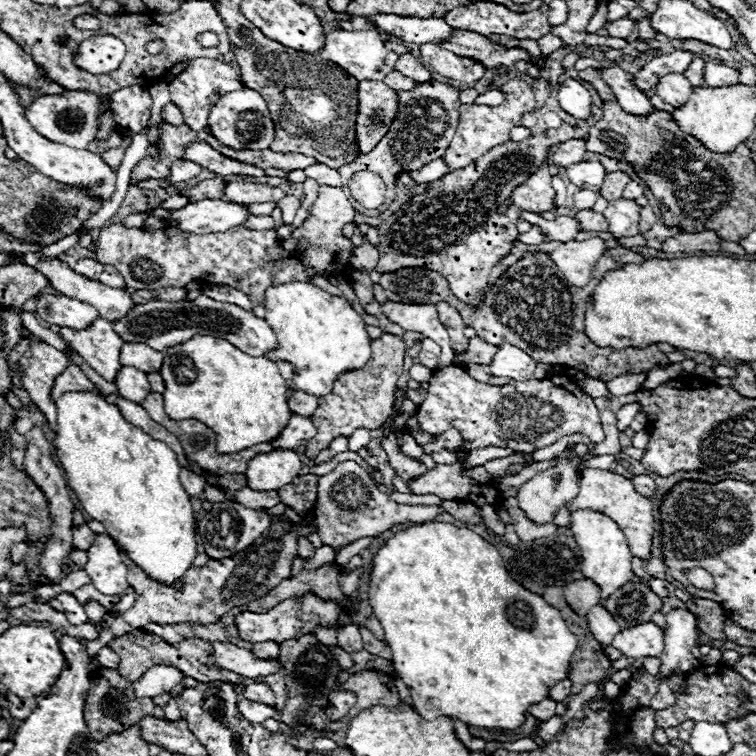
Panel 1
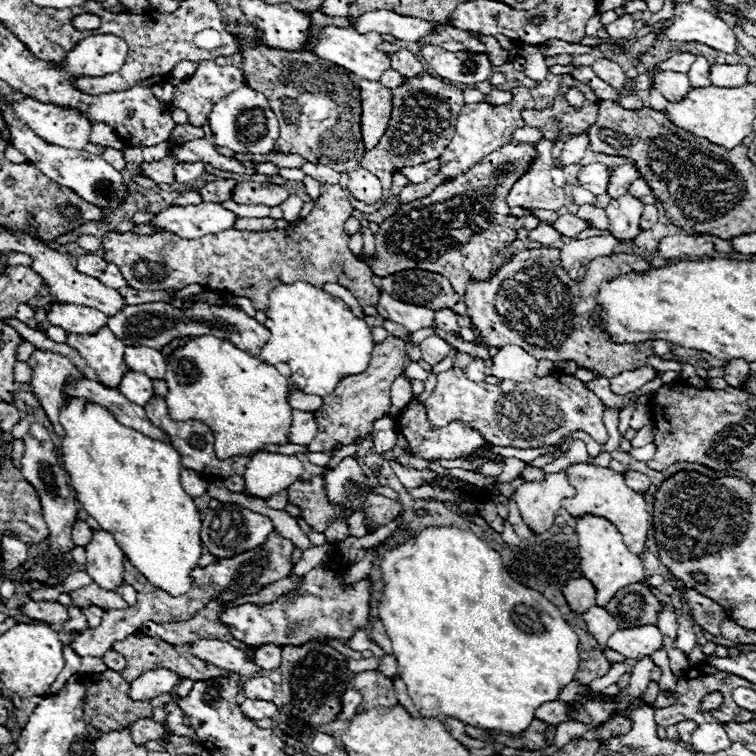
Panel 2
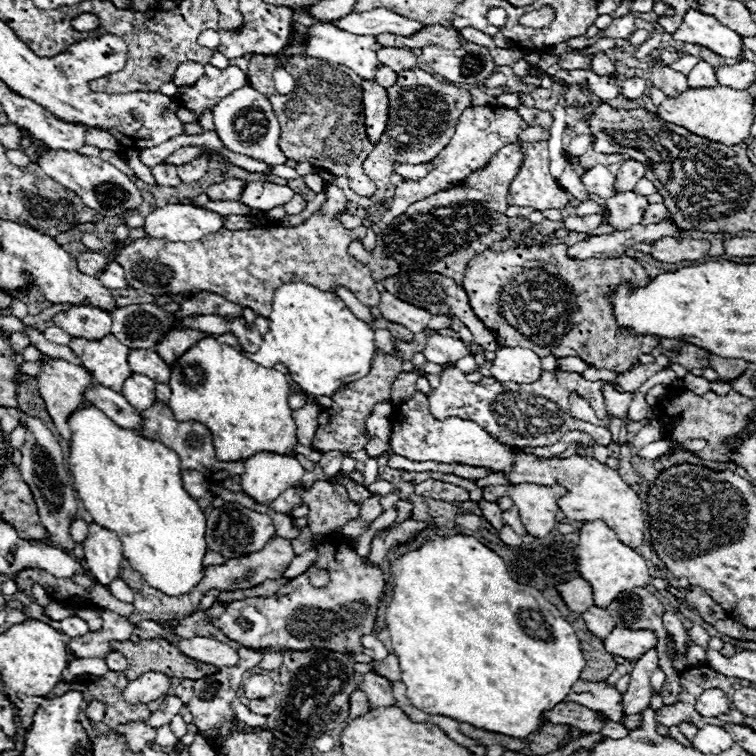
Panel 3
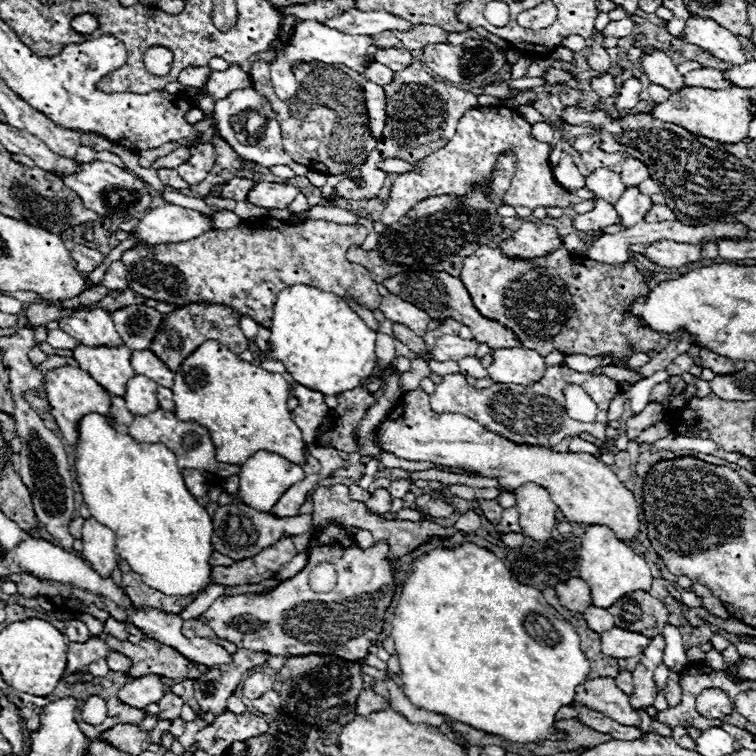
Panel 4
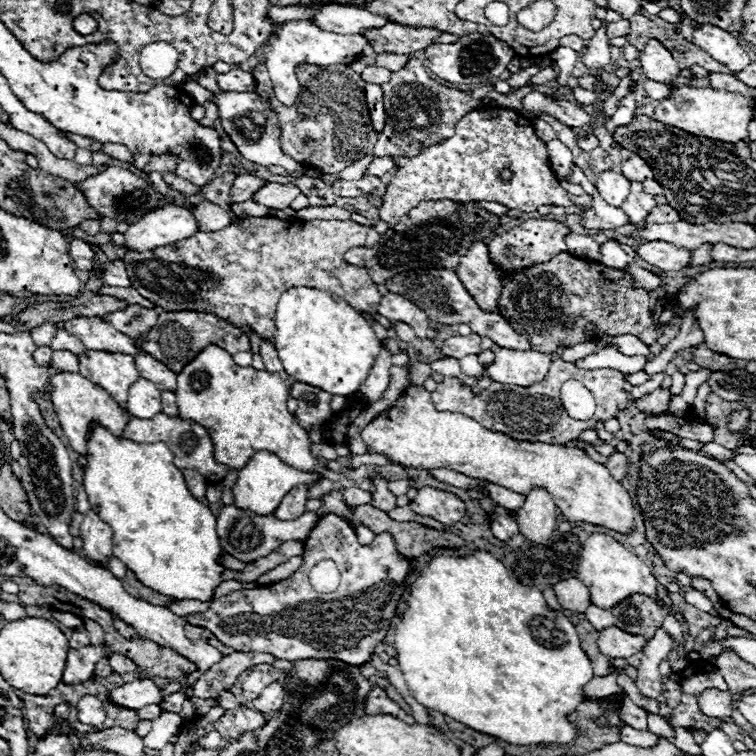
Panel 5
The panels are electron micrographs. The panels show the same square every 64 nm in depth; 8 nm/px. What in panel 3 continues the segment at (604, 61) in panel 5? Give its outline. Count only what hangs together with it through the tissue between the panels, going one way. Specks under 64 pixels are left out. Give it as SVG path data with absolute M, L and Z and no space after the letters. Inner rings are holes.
M598 52L592 58L592 70L598 76L614 76L616 74L616 64L604 52Z

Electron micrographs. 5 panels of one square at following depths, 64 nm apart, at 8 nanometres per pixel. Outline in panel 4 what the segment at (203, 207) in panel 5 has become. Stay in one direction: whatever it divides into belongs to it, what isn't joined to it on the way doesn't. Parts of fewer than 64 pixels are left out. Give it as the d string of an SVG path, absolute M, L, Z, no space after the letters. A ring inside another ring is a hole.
M222 210L222 212L216 212L214 216L210 216L212 222L214 222L214 228L216 230L228 230L228 228L236 228L242 224L242 218L236 216L234 212L228 212L228 210Z

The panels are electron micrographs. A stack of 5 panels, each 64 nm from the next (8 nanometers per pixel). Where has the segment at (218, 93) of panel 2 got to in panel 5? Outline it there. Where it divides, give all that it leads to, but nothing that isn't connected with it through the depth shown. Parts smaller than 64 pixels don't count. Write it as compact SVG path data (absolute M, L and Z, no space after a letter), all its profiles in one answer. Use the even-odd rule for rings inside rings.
M234 68L226 74L218 74L216 82L222 92L254 92L256 88L254 76L242 68Z

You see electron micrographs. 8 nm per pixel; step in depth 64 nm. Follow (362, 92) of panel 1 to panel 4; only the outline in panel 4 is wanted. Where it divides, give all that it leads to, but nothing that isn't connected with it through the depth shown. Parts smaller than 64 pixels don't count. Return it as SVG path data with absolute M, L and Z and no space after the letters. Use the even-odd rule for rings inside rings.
M366 80L364 82L364 102L366 102L368 118L370 118L368 122L370 122L372 136L380 138L382 130L386 126L386 94L384 94L384 88Z

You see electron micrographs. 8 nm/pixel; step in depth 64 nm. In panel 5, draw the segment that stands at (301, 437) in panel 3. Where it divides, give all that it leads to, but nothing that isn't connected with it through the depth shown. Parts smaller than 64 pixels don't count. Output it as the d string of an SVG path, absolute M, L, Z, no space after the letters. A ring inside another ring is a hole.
M296 382L292 386L290 394L294 398L300 396L300 404L298 404L298 410L296 410L294 416L300 422L300 426L306 428L306 432L310 432L312 426L322 424L332 414L332 410L330 410L332 394L328 394L328 392L320 390L320 388Z

